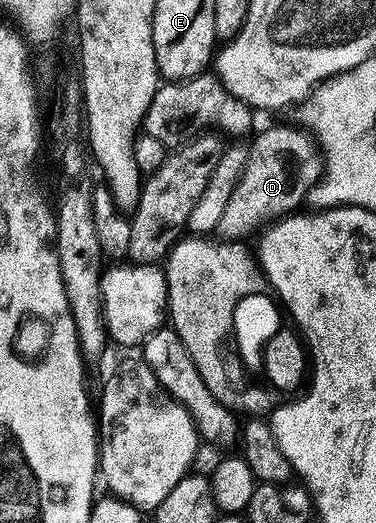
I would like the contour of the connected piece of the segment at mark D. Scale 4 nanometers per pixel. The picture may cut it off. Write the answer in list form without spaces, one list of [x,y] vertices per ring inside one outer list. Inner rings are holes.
[[[271,125],[250,138],[241,179],[233,187],[233,195],[229,195],[229,204],[221,215],[217,230],[220,238],[231,243],[247,239],[243,237],[258,234],[264,227],[294,214],[306,202],[312,186],[323,174],[323,161],[311,134],[292,125]]]

